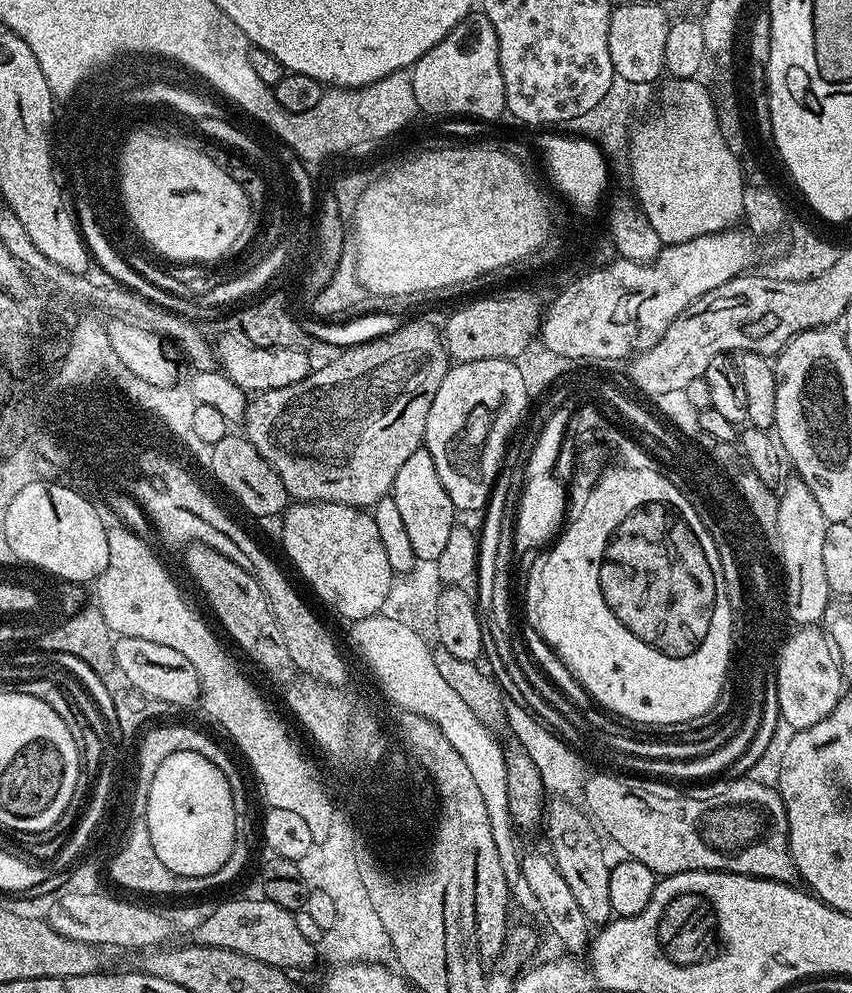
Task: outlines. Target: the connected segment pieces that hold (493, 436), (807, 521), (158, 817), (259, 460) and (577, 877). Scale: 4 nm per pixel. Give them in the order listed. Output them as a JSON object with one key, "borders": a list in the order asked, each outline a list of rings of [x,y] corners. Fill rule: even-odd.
{"borders":[[[[490,358],[449,367],[438,394],[434,394],[430,414],[426,414],[423,447],[434,458],[438,478],[442,478],[457,513],[480,514],[487,509],[508,442],[529,407],[530,397],[515,360]]],[[[792,474],[783,481],[782,489],[778,496],[778,542],[780,543],[779,566],[782,569],[782,580],[787,586],[788,583],[788,612],[797,621],[797,625],[804,626],[809,622],[823,621],[824,611],[830,599],[828,583],[826,582],[826,565],[822,558],[822,549],[825,548],[826,530],[829,526],[829,520],[826,514],[822,514],[822,506],[810,494],[810,486],[802,480],[800,475]]],[[[175,752],[170,754],[154,770],[154,778],[150,782],[150,794],[146,797],[145,808],[142,814],[148,820],[150,826],[150,842],[154,842],[154,851],[158,858],[176,876],[189,876],[198,878],[206,874],[214,874],[230,858],[232,847],[236,841],[236,809],[234,798],[230,790],[230,782],[210,762],[210,758],[202,758],[200,752]]],[[[229,434],[211,445],[208,468],[212,476],[252,516],[276,516],[289,507],[290,497],[278,469],[243,434]]],[[[556,796],[545,805],[545,826],[551,848],[549,851],[556,868],[573,891],[589,925],[603,926],[609,923],[614,914],[610,906],[610,864],[606,862],[603,839],[592,818],[574,805],[571,799]]]]}

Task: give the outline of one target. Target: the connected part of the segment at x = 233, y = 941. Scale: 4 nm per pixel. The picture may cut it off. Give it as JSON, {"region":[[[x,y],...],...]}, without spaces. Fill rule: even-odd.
{"region":[[[258,896],[224,901],[199,926],[191,928],[188,938],[191,943],[196,938],[201,938],[201,945],[234,950],[285,970],[306,968],[315,962],[316,952],[318,956],[317,945],[309,942],[308,938],[303,937],[302,930],[299,930],[295,913]]]}

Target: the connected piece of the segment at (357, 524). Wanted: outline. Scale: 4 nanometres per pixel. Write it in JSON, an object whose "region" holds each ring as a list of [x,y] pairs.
{"region":[[[321,500],[296,502],[283,513],[284,529],[280,536],[284,539],[284,552],[292,559],[300,576],[337,612],[345,616],[348,622],[355,622],[367,616],[377,615],[386,601],[387,591],[394,579],[390,562],[386,558],[386,549],[382,547],[382,538],[378,538],[378,526],[374,526],[371,511],[355,508],[349,504],[335,504]]]}

